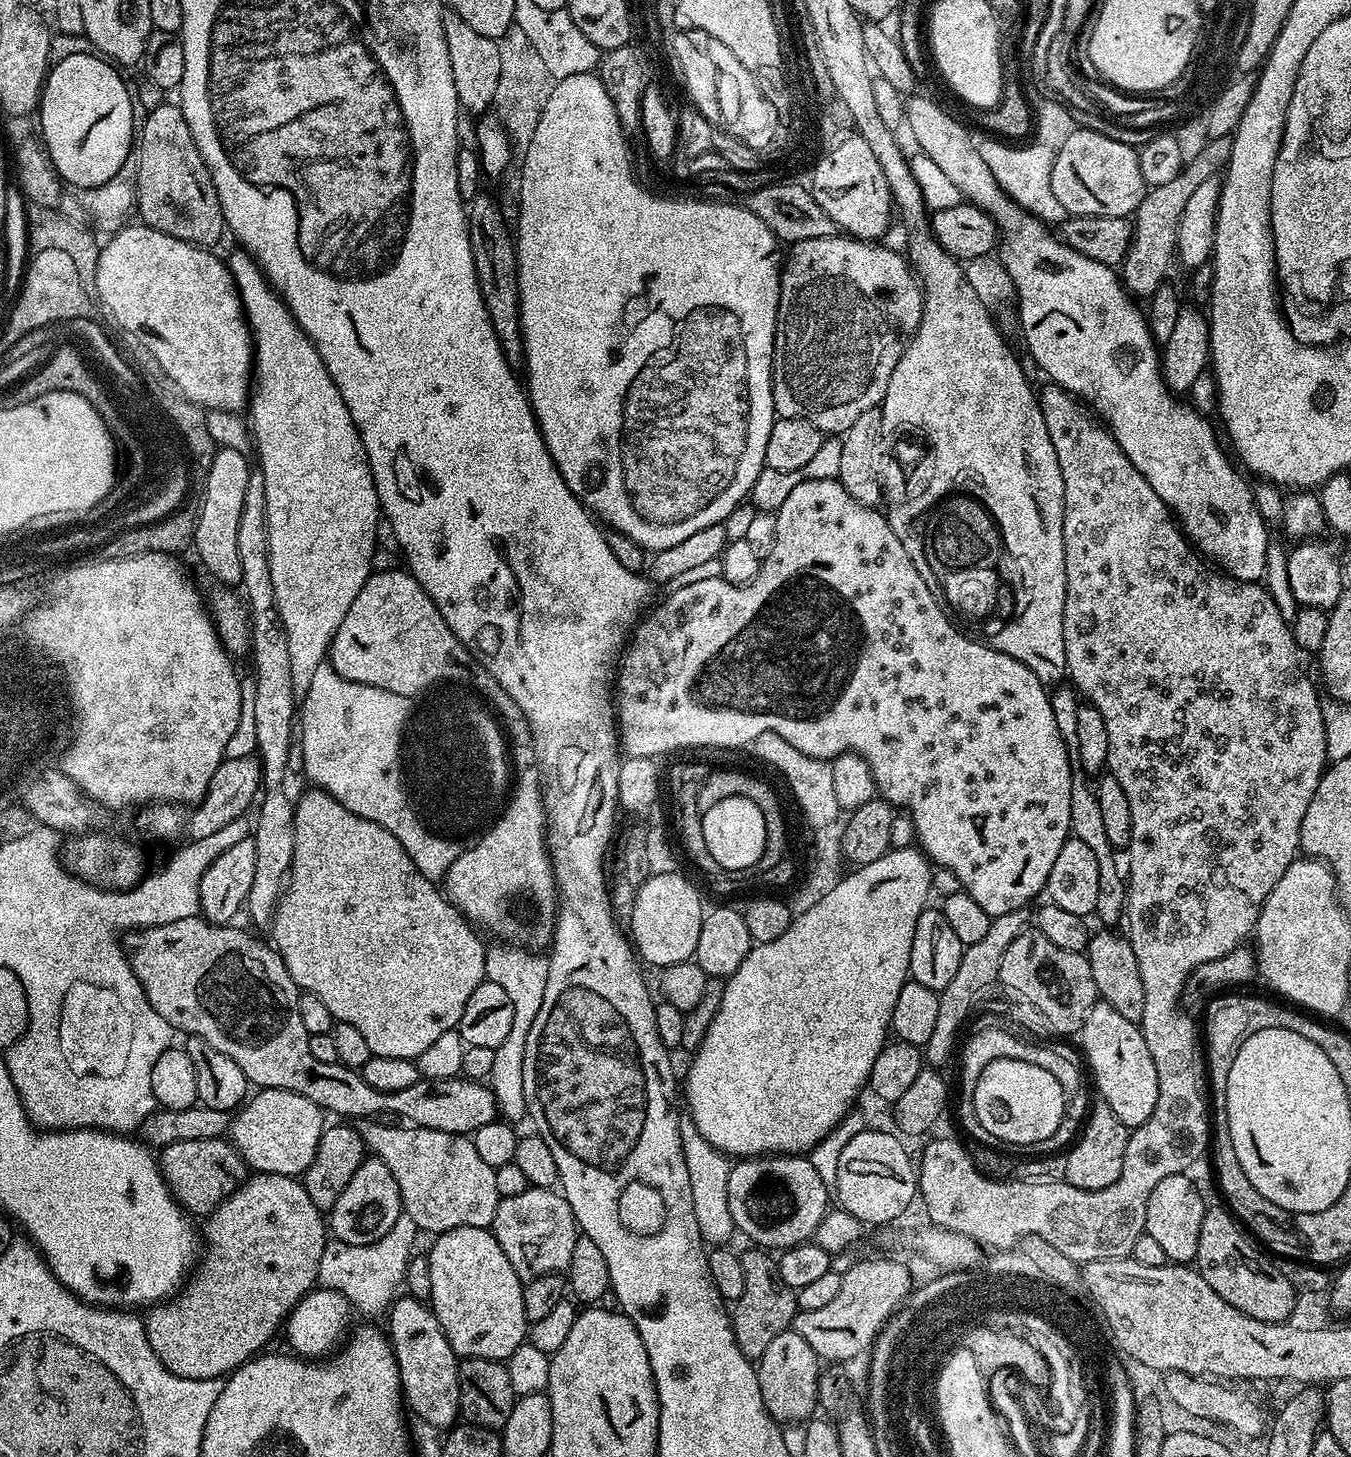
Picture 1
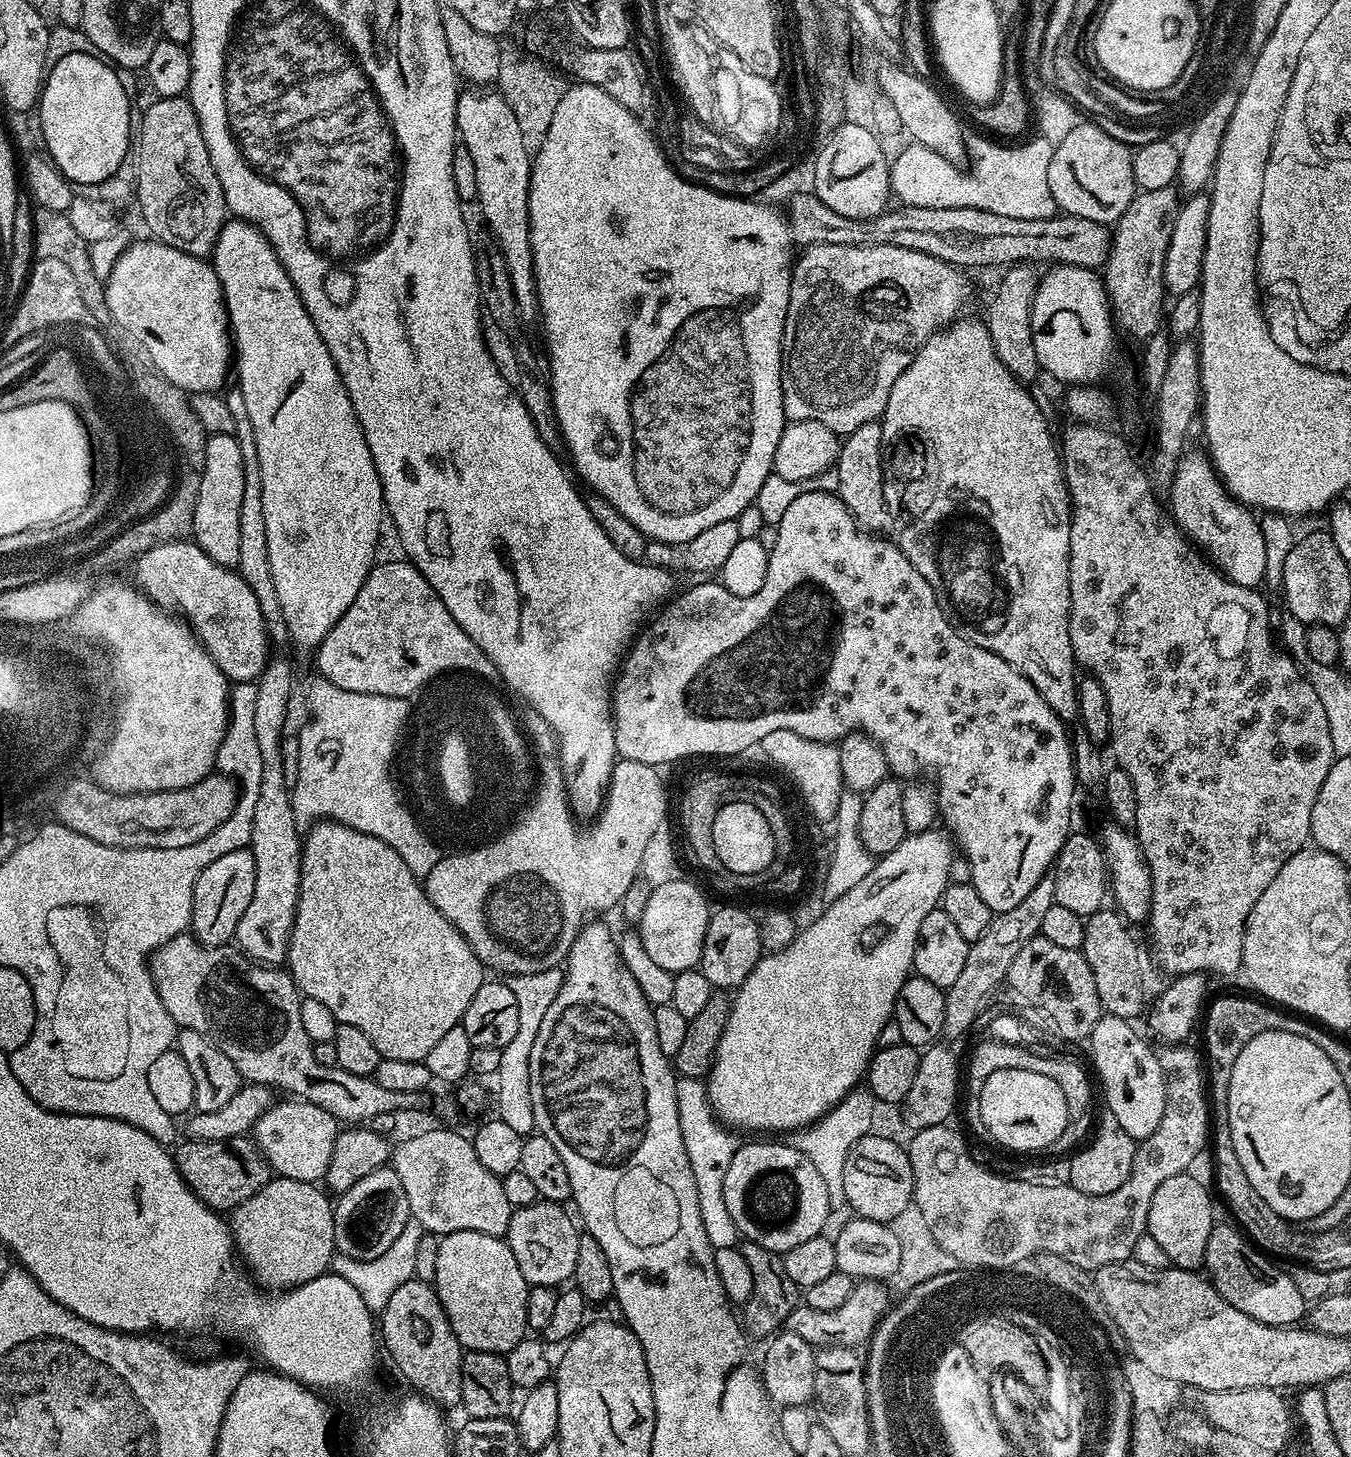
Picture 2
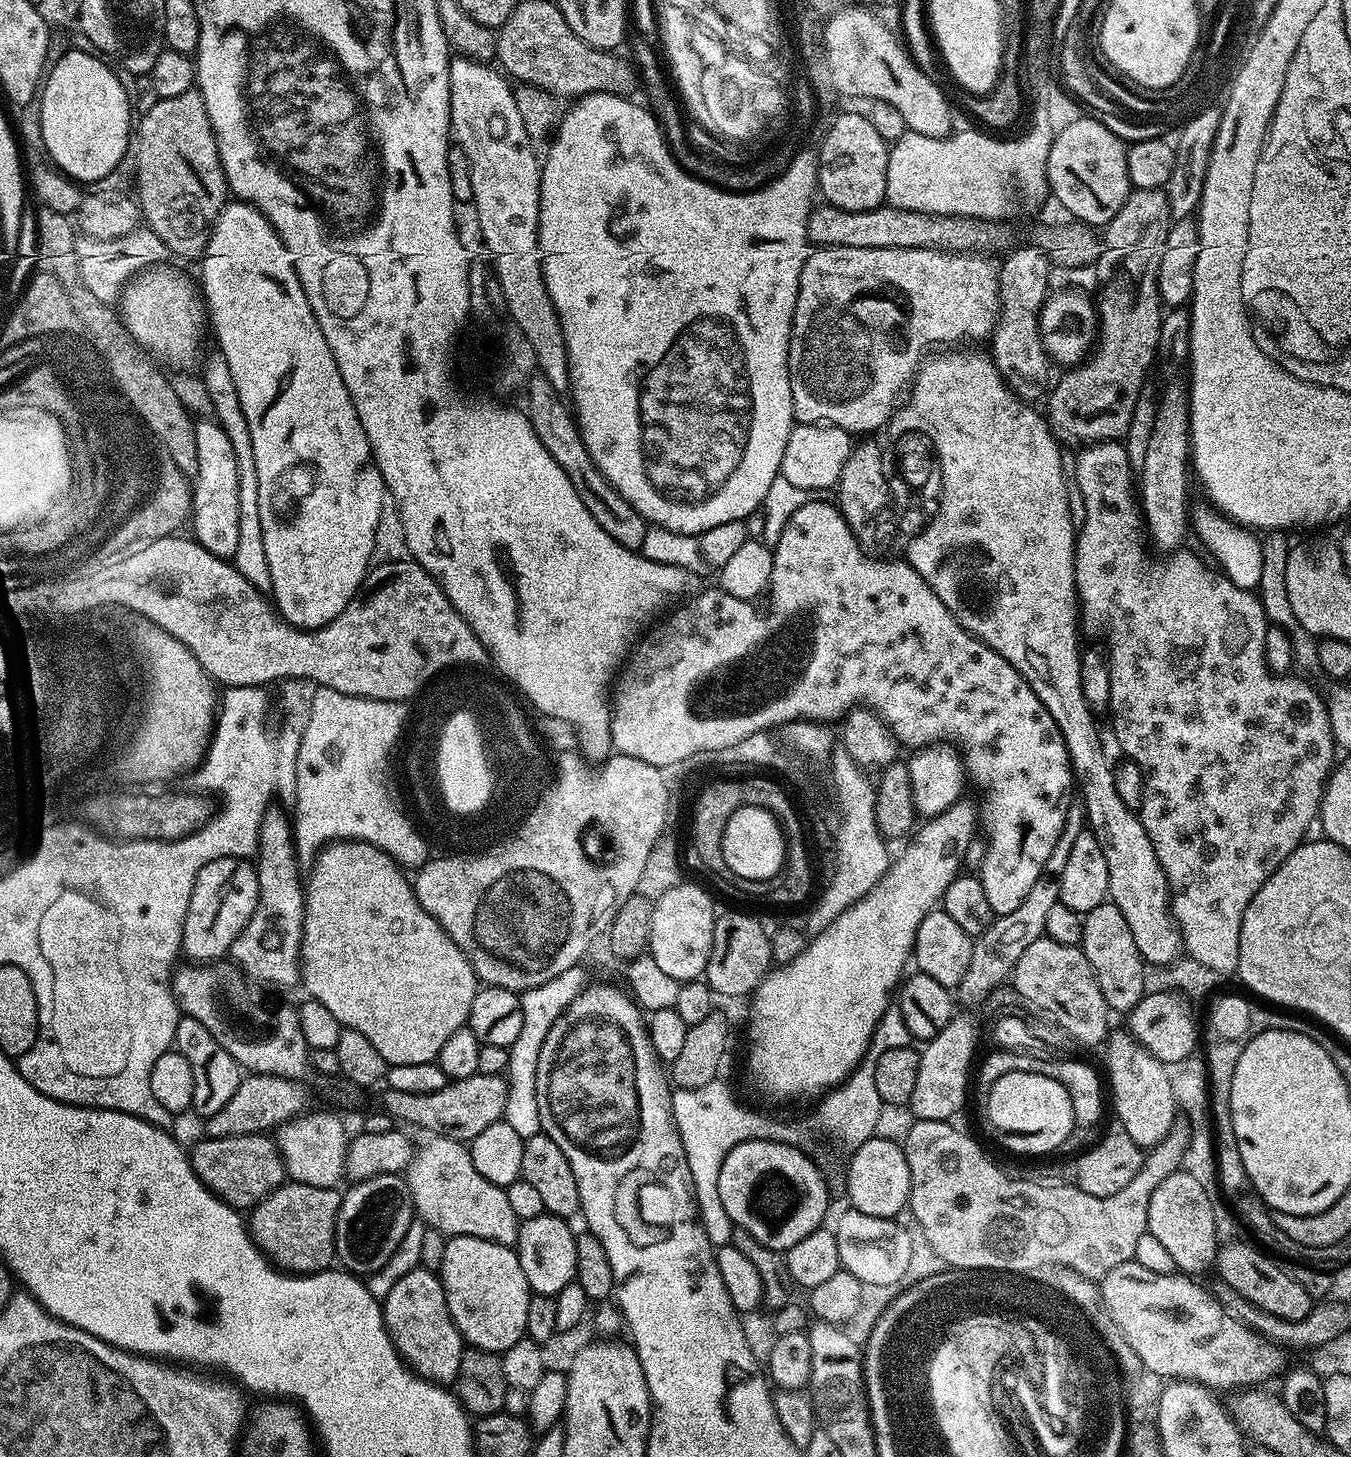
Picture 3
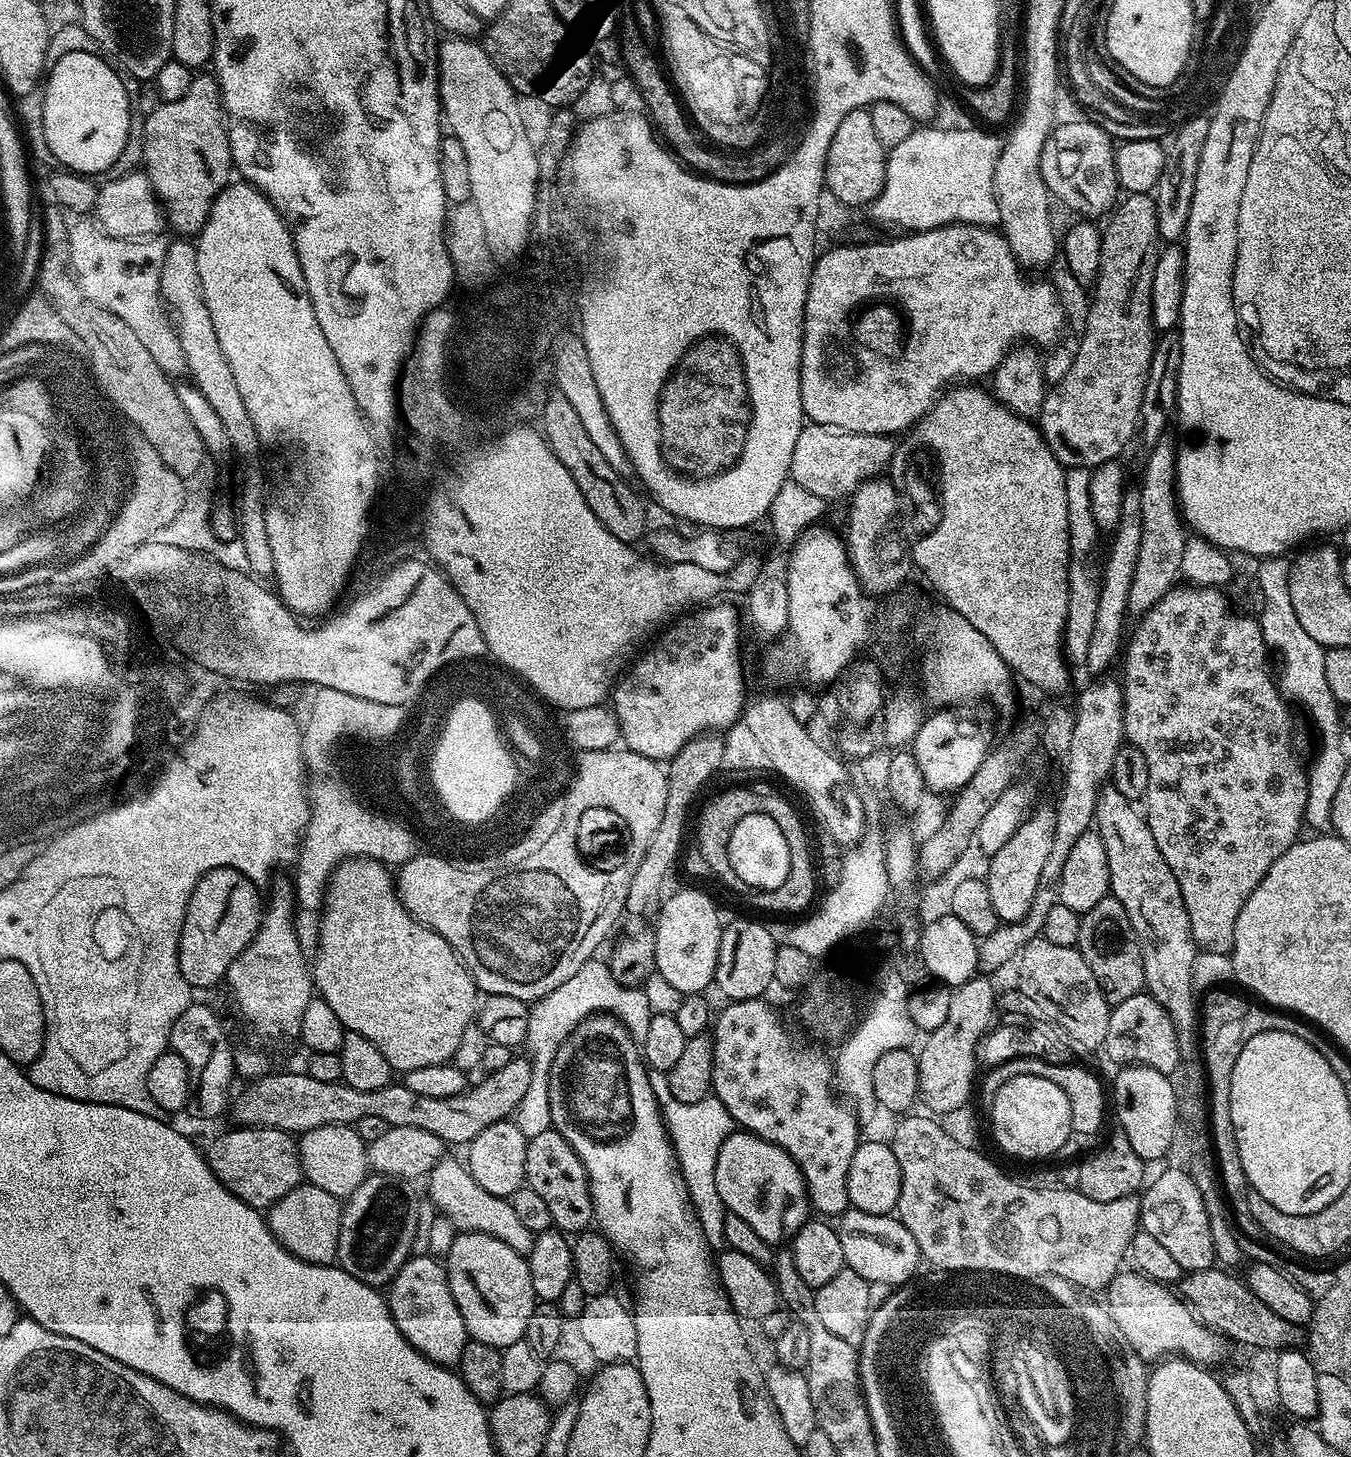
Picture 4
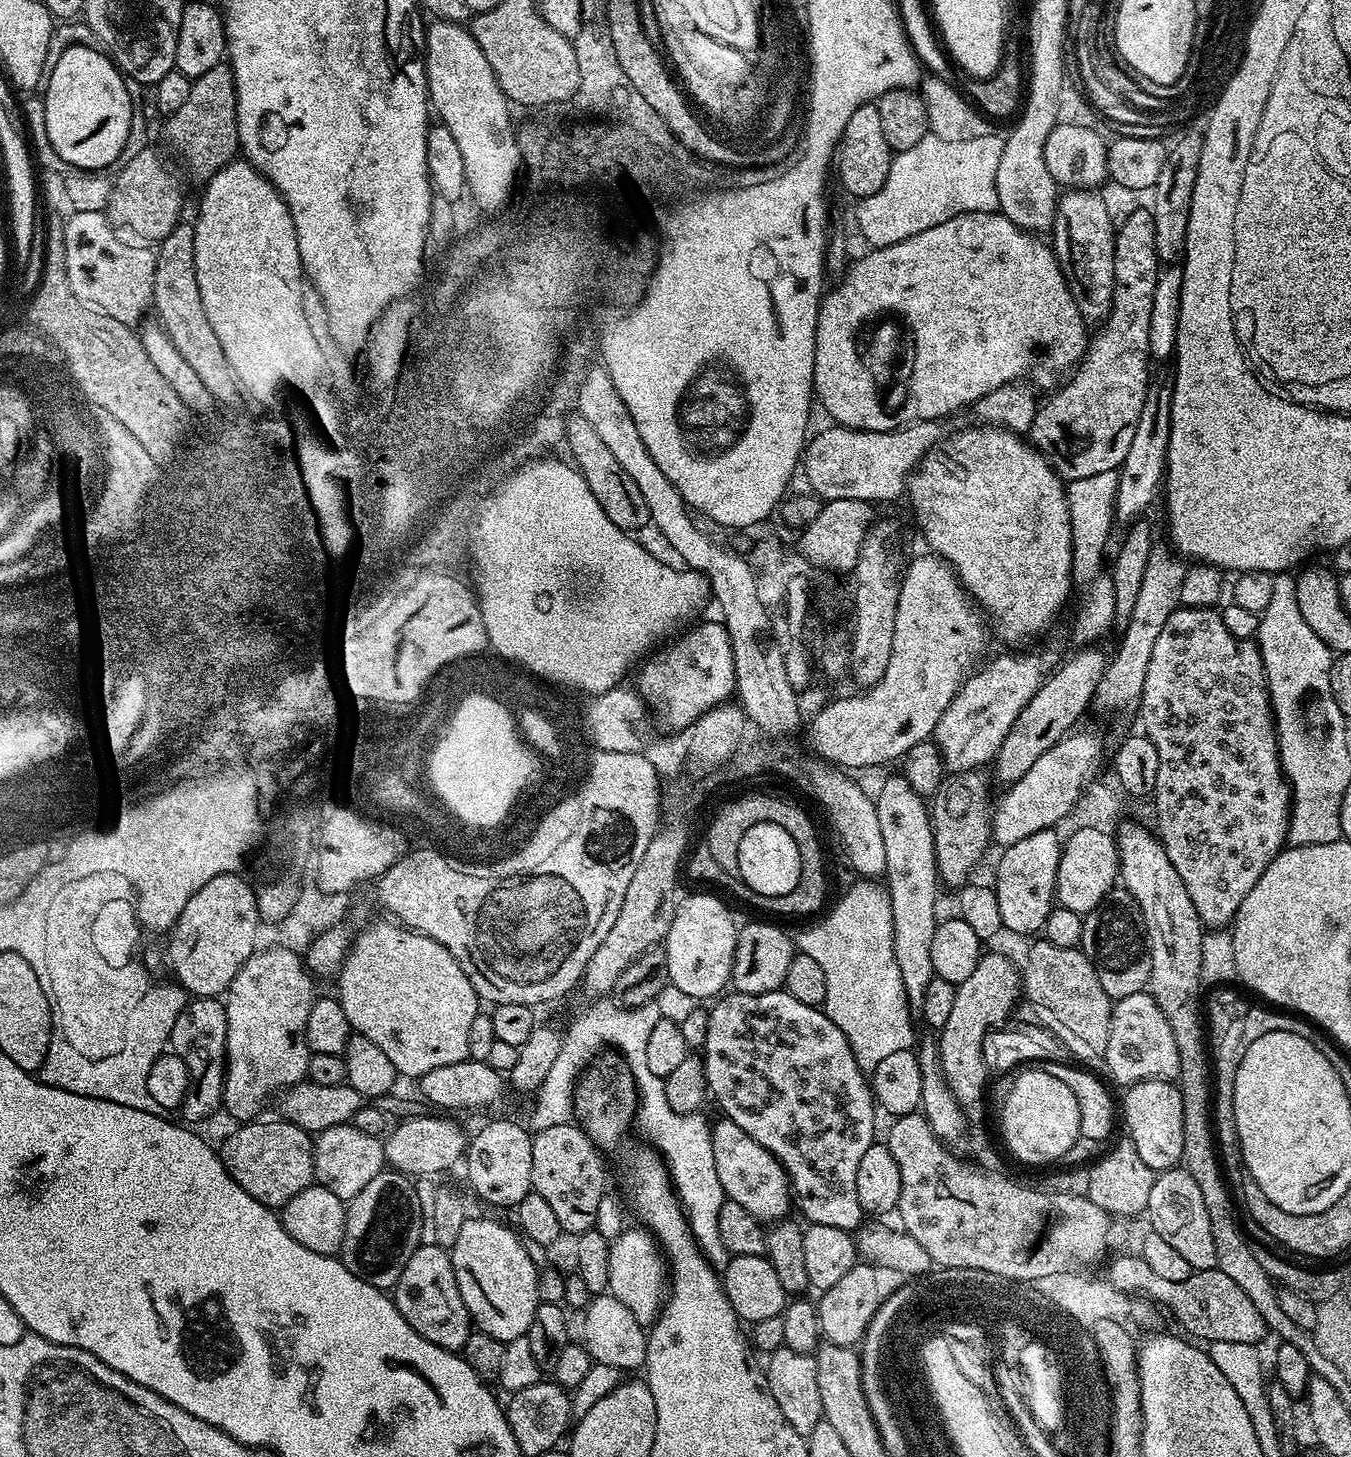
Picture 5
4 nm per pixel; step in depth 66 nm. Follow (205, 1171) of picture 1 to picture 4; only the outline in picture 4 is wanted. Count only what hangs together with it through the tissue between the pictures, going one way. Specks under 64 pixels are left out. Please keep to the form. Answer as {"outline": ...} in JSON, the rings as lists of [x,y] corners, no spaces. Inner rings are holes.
{"outline":[[[236,1126],[233,1129],[233,1132],[222,1133],[206,1148],[208,1168],[239,1200],[252,1208],[267,1210],[302,1182],[297,1137],[277,1128]]]}

